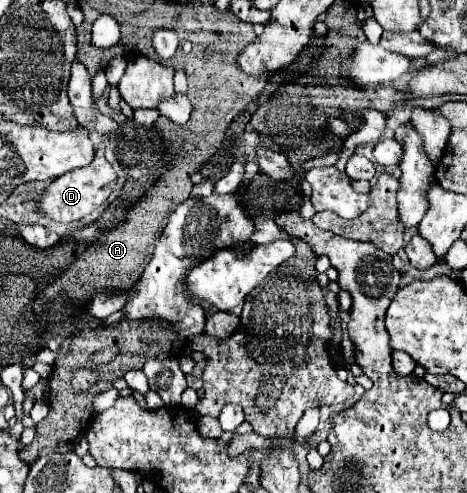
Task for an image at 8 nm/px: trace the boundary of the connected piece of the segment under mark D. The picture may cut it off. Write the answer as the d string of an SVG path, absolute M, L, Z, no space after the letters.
M105 136L103 143L101 143L95 152L95 158L89 166L85 168L77 168L77 170L71 170L63 176L59 176L57 180L51 182L51 186L45 190L45 196L43 200L39 202L39 208L53 220L57 222L75 222L75 220L81 220L83 216L91 214L99 204L103 204L109 194L113 192L115 188L115 182L117 182L117 176L111 168L111 164L104 158L105 147L108 143L108 137Z

